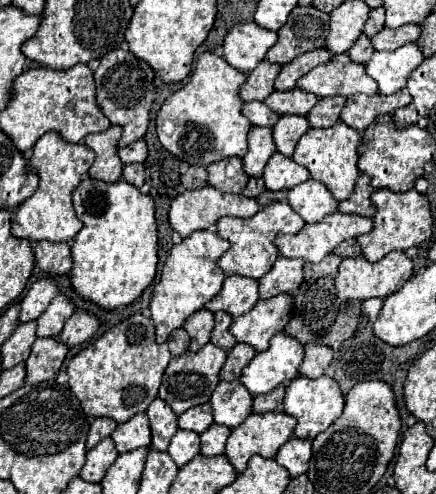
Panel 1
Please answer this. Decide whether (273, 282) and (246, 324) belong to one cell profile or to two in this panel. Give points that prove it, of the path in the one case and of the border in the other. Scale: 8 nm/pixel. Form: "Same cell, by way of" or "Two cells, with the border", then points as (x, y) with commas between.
Two cells, with the border (259, 299), (273, 298), (274, 296), (278, 296), (278, 294), (292, 295)

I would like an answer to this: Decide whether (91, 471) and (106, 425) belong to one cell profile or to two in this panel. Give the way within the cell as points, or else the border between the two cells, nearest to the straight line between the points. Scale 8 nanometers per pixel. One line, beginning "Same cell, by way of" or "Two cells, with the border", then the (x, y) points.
Two cells, with the border (87, 450), (95, 448), (96, 444), (100, 443), (100, 440), (103, 440), (107, 437), (111, 437)

